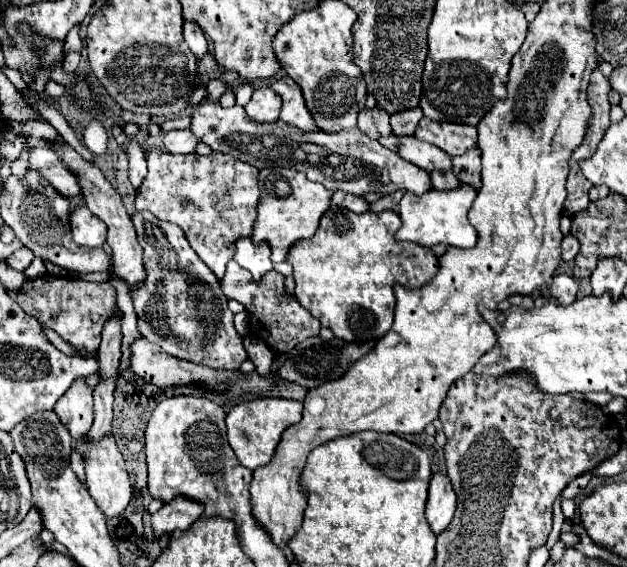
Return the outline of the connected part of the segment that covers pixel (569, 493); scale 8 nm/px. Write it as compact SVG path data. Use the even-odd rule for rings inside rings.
M587 472L587 474L581 474L579 478L575 478L573 482L569 482L567 488L561 492L561 498L563 498L563 500L573 500L573 498L577 498L577 496L585 490L585 486L589 484L591 476L593 476L593 474Z

